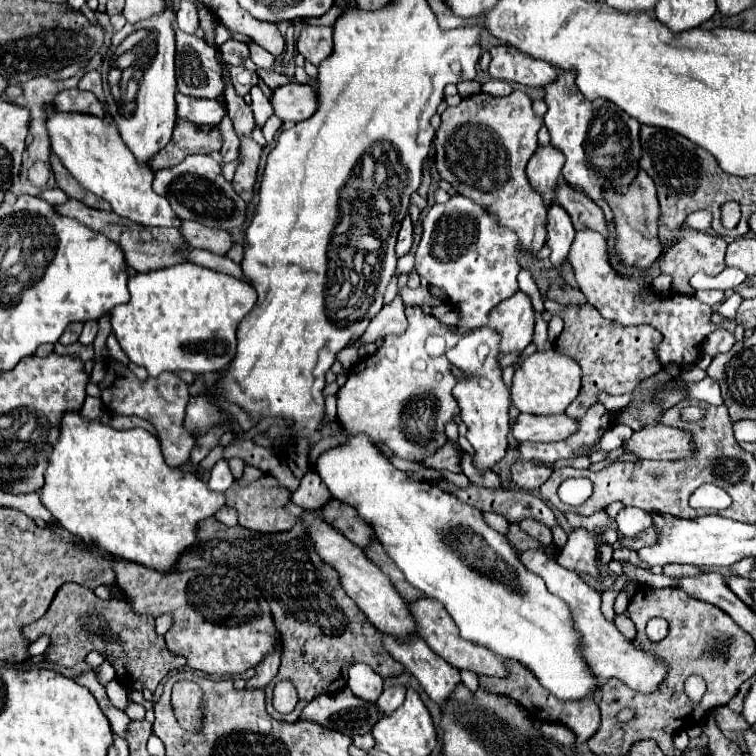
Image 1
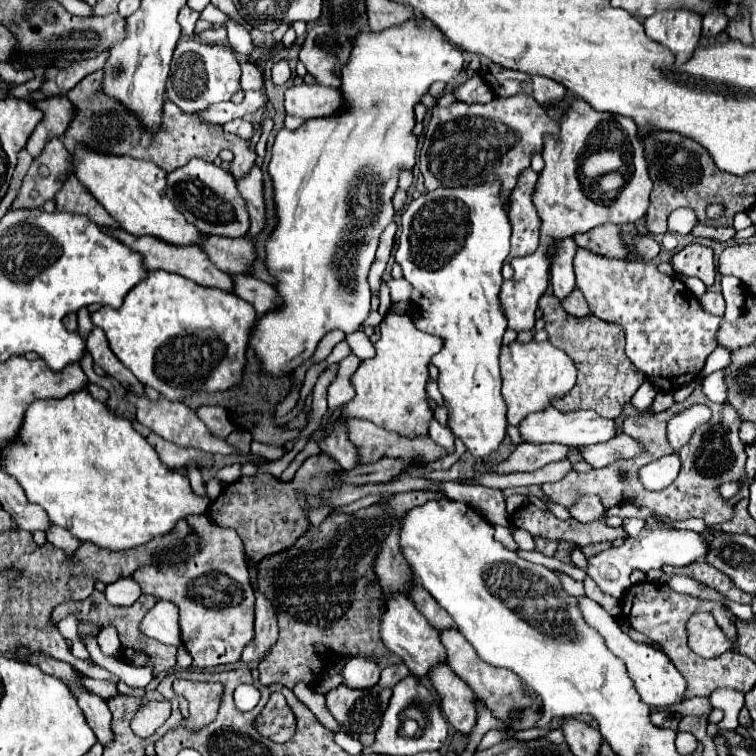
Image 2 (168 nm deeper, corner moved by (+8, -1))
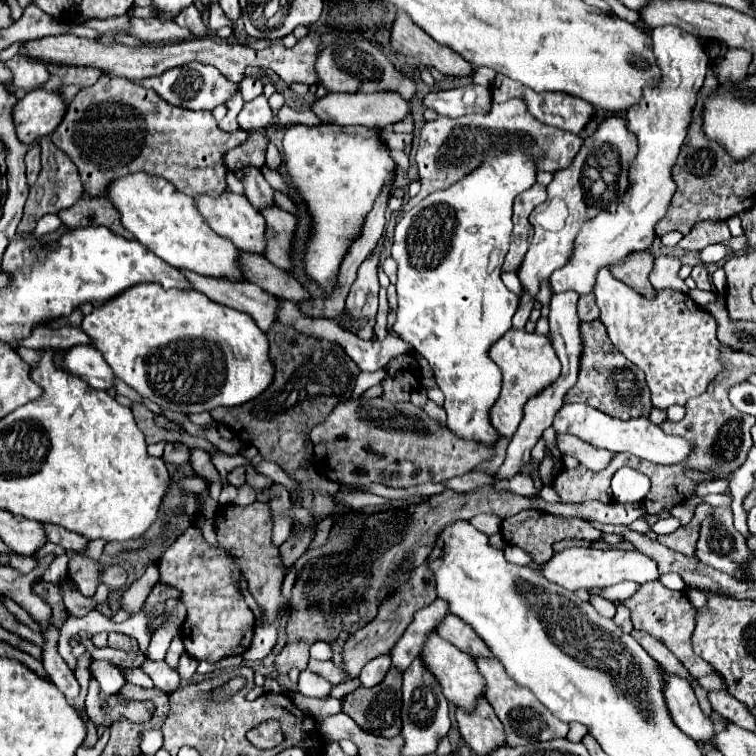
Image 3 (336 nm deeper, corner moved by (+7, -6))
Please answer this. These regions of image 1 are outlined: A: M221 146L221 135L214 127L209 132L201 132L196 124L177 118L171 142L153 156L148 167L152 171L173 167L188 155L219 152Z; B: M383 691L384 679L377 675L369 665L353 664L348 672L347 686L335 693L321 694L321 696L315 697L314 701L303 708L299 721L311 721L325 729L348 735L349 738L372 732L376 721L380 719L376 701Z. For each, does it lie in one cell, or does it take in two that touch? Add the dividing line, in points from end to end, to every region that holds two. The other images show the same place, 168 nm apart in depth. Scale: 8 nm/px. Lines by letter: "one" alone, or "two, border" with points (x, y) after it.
A: one
B: two, border (348, 685), (348, 688), (356, 696), (375, 703)

